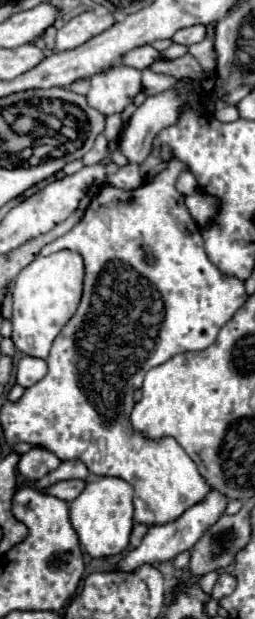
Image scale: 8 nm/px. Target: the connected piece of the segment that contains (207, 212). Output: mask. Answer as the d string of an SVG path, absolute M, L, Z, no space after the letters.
M196 192L192 196L186 196L186 208L188 208L190 216L200 226L204 226L204 224L208 224L216 216L216 212L220 208L220 202L214 196L210 196L210 194Z

